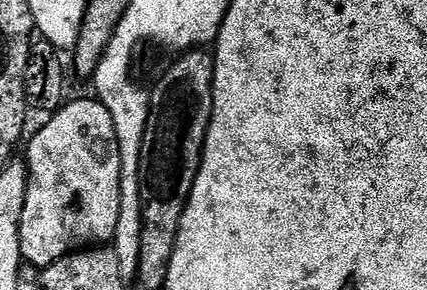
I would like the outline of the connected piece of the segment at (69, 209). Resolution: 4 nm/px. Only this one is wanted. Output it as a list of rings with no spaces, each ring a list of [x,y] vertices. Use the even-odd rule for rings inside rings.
[[[96,97],[77,98],[66,101],[61,109],[52,115],[53,118],[46,126],[41,126],[37,130],[37,135],[29,142],[29,151],[23,155],[23,161],[27,167],[29,179],[27,180],[27,190],[25,203],[23,204],[23,218],[19,224],[19,240],[21,241],[21,257],[28,265],[34,268],[44,268],[55,264],[61,258],[66,258],[69,254],[76,254],[79,250],[86,248],[101,248],[112,243],[117,236],[117,225],[119,224],[119,204],[121,203],[121,161],[119,160],[119,140],[115,136],[115,124],[111,121],[111,112],[103,108],[103,104],[98,102]]]

